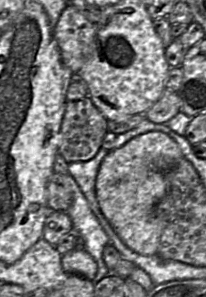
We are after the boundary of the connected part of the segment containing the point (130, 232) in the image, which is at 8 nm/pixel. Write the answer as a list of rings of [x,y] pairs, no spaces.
[[[150,131],[110,151],[99,167],[95,192],[100,210],[124,244],[141,255],[158,254],[162,220],[158,215],[157,206],[166,193],[166,173],[182,157],[179,145],[169,135],[160,131]]]

